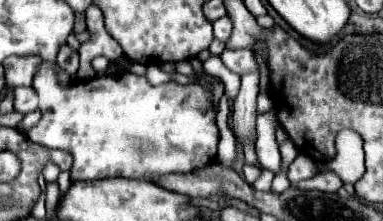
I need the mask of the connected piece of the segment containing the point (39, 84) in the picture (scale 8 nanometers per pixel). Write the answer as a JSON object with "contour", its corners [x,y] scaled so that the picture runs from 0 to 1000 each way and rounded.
{"contour":[[[110,271],[94,344],[89,344],[89,380],[84,398],[99,416],[104,434],[104,507],[110,507],[110,534],[104,552],[68,606],[78,643],[94,643],[94,652],[110,652],[110,661],[125,661],[125,670],[151,670],[151,679],[178,679],[193,715],[193,742],[183,760],[183,805],[188,824],[204,824],[204,814],[266,814],[266,805],[287,805],[287,796],[319,796],[319,805],[350,805],[350,814],[386,814],[386,796],[397,805],[418,805],[428,787],[486,787],[486,778],[501,778],[501,769],[517,769],[517,760],[533,760],[538,742],[554,742],[564,724],[564,697],[569,697],[569,633],[574,633],[574,606],[569,606],[569,570],[564,570],[564,489],[559,489],[559,462],[554,462],[554,416],[543,416],[533,389],[522,380],[460,380],[460,371],[439,371],[439,380],[418,380],[418,389],[397,389],[376,344],[360,344],[360,335],[319,335],[313,353],[308,344],[245,344],[240,362],[204,362],[198,380],[162,380],[157,353],[151,353],[151,326],[141,308],[141,290]]]}

